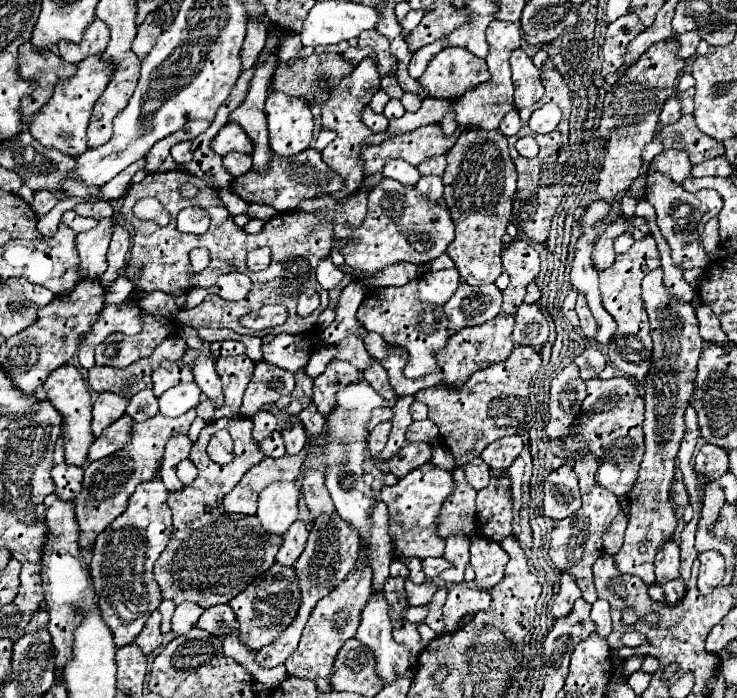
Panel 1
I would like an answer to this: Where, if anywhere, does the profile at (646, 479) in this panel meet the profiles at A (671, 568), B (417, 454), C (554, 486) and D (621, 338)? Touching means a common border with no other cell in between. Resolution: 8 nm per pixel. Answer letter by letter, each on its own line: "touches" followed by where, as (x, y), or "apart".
A: touches (655, 556)
B: apart
C: apart
D: touches (648, 321)

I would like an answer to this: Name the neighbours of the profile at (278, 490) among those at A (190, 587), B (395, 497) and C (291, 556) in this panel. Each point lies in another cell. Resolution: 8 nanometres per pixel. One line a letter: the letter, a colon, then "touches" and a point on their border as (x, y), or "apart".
A: touches (265, 528)
B: apart
C: touches (289, 526)

